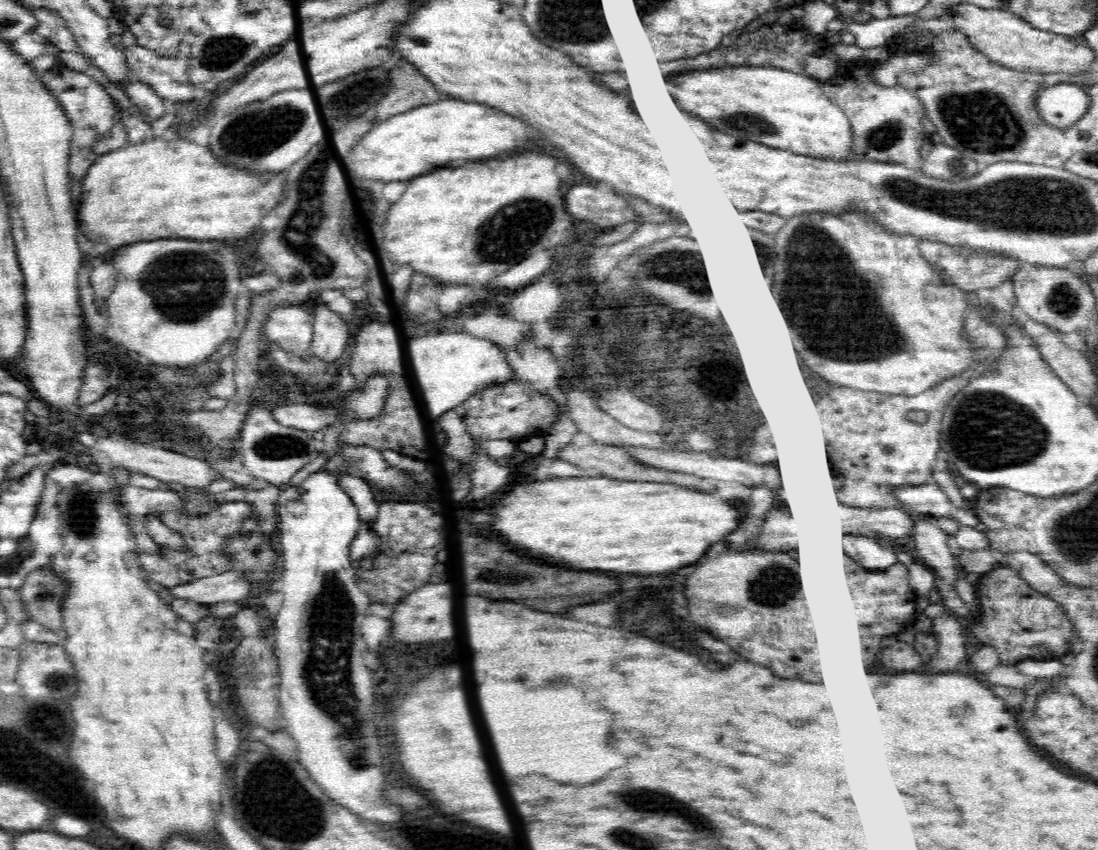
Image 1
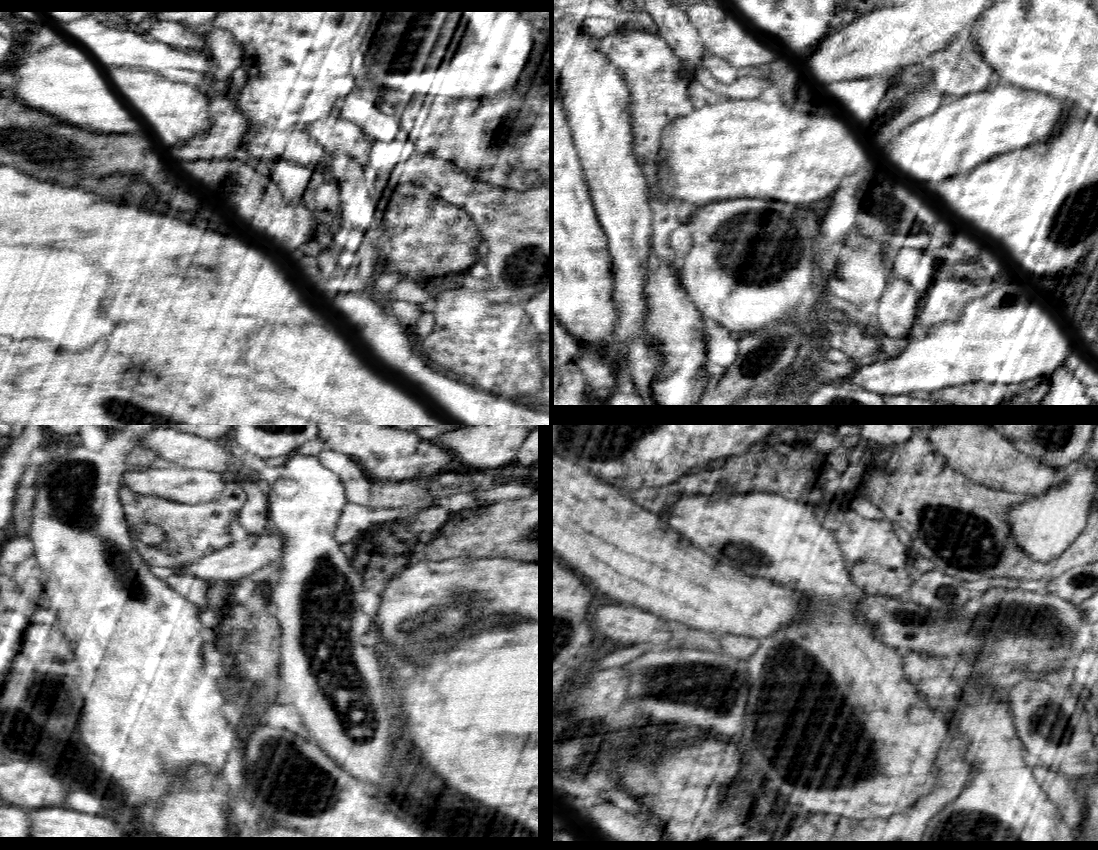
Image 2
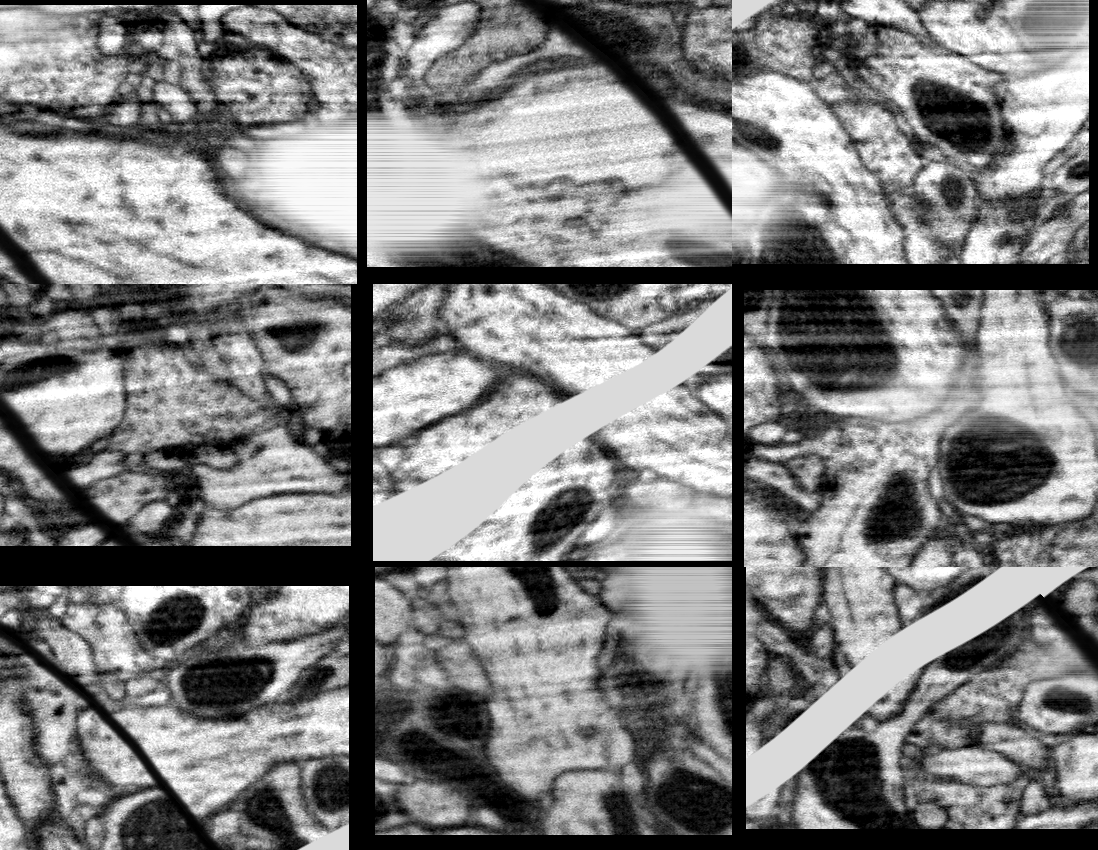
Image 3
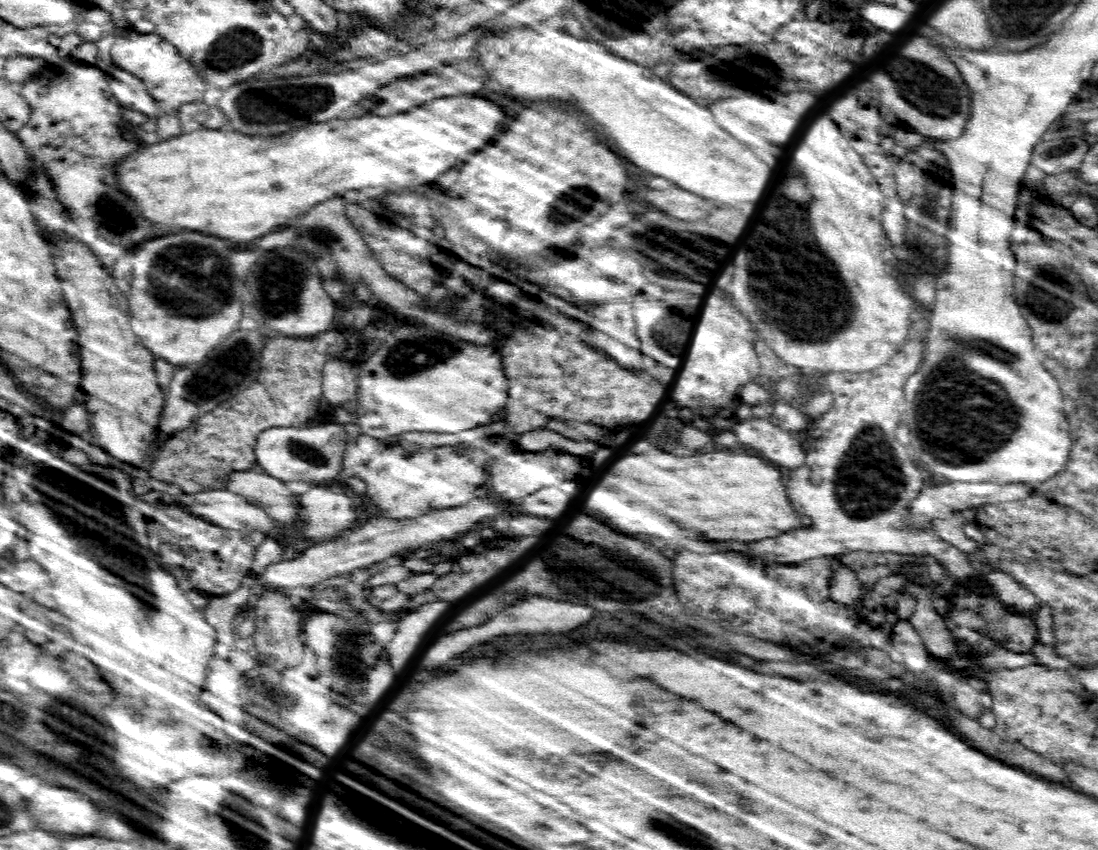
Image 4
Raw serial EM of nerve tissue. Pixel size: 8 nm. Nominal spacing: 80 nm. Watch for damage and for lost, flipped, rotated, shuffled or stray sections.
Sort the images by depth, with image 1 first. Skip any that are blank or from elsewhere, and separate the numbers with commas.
1, 2, 3, 4

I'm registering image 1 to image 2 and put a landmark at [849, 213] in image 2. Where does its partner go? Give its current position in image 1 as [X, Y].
[276, 253]

